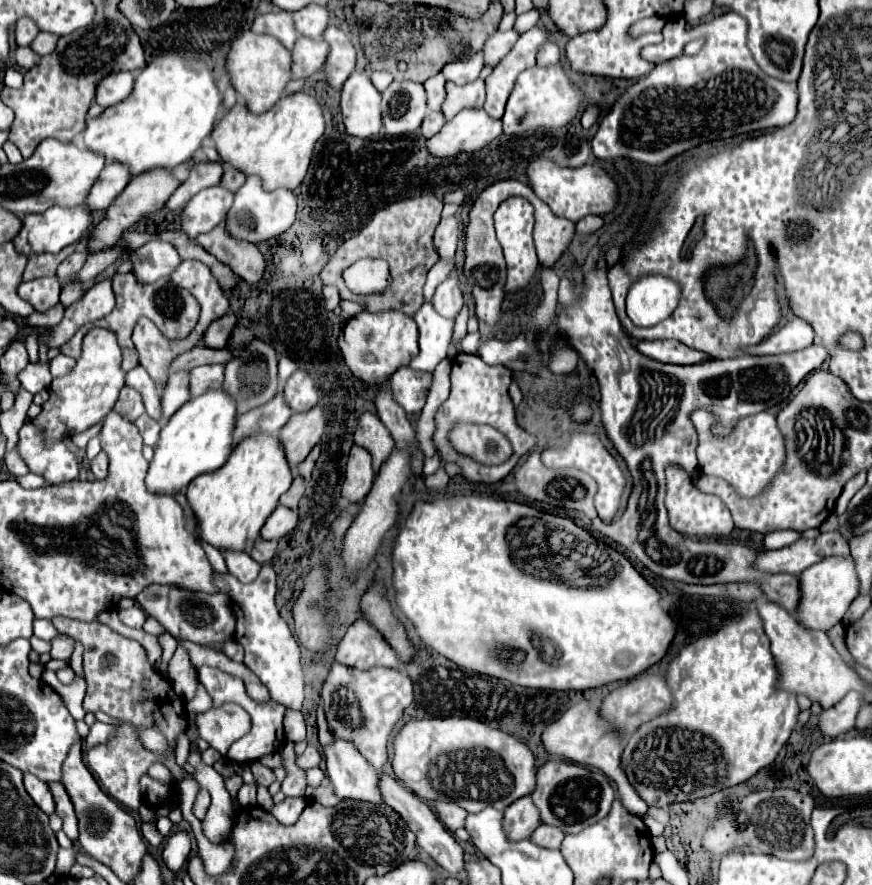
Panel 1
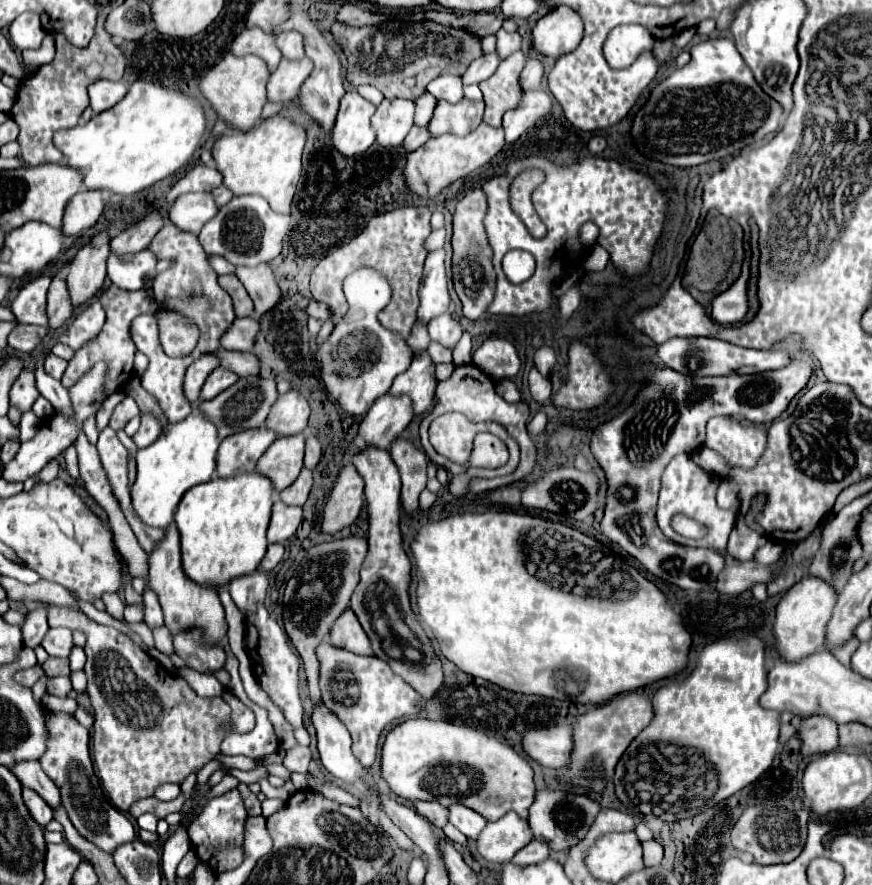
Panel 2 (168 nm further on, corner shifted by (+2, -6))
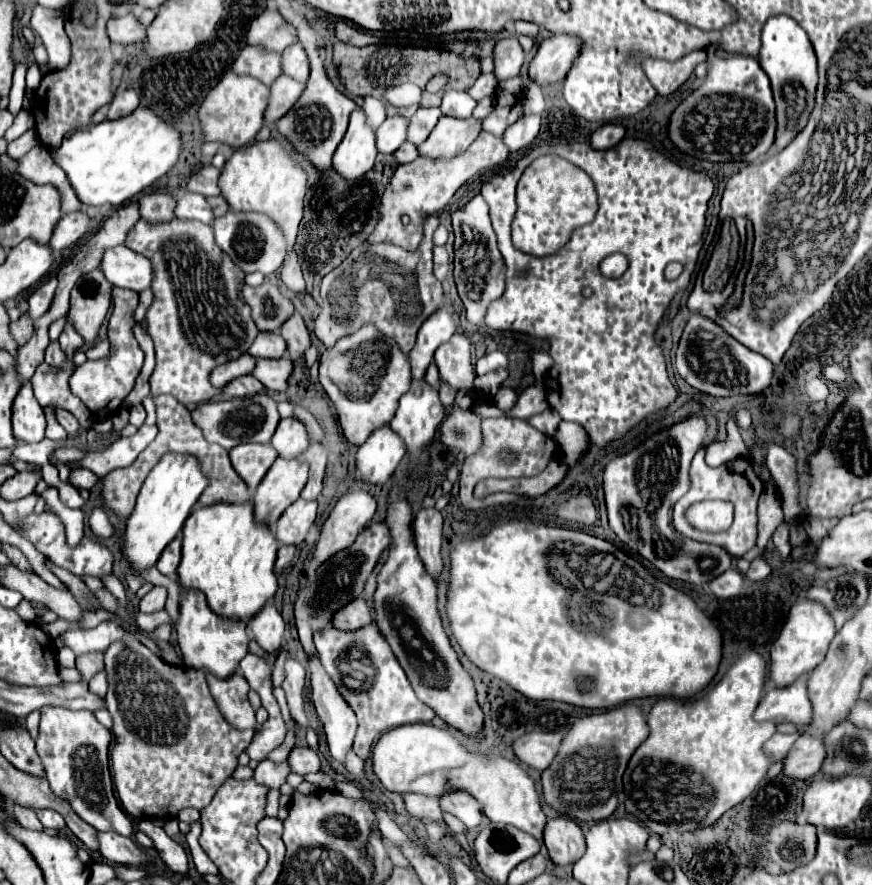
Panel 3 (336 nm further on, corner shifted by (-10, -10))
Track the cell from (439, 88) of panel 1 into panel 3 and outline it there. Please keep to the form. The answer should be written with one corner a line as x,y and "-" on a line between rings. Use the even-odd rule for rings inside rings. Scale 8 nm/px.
418,107
418,111
410,117
410,125
408,125
408,135
406,141
420,145
430,131
434,129
436,121
440,119
440,109
426,109
426,107

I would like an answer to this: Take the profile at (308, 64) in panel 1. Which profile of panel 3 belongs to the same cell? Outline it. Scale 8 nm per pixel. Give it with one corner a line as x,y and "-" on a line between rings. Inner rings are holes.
280,75
278,81
270,85
270,99
268,99
268,107
264,113
266,123
272,125
282,115
286,115
290,105
294,105
294,101
302,95
302,89
304,89
304,83
298,83
292,77

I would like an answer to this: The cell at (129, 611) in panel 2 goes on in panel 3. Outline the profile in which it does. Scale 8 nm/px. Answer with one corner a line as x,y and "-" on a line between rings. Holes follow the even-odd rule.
154,587
150,593
146,593
140,599
140,611
142,613
154,613
154,611
164,609
164,603
166,603
166,589
164,587

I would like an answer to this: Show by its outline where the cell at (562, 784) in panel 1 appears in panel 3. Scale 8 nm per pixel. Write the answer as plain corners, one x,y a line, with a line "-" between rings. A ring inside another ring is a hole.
568,817
550,819
544,829
544,845
554,865
574,865
586,849
584,831
578,821

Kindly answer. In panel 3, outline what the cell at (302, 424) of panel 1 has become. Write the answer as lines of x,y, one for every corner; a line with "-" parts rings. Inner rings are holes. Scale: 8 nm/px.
276,459
254,493
254,519
272,527
288,505
292,505
308,479
308,469
300,461

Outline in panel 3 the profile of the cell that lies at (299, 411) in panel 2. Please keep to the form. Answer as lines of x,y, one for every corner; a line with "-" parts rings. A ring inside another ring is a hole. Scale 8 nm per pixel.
288,417
278,423
278,429
272,437
272,445
280,457
296,459
310,445
310,439
306,427
298,419

